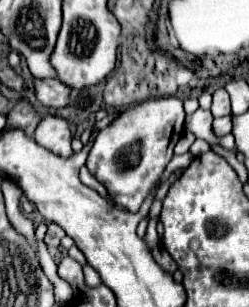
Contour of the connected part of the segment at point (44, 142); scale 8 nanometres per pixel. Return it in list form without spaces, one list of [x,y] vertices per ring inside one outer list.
[[[47,114],[41,118],[37,130],[35,130],[35,142],[47,150],[51,150],[53,154],[61,156],[61,158],[69,158],[73,156],[73,148],[71,148],[71,132],[69,132],[69,124],[65,118],[55,116],[55,114]]]

